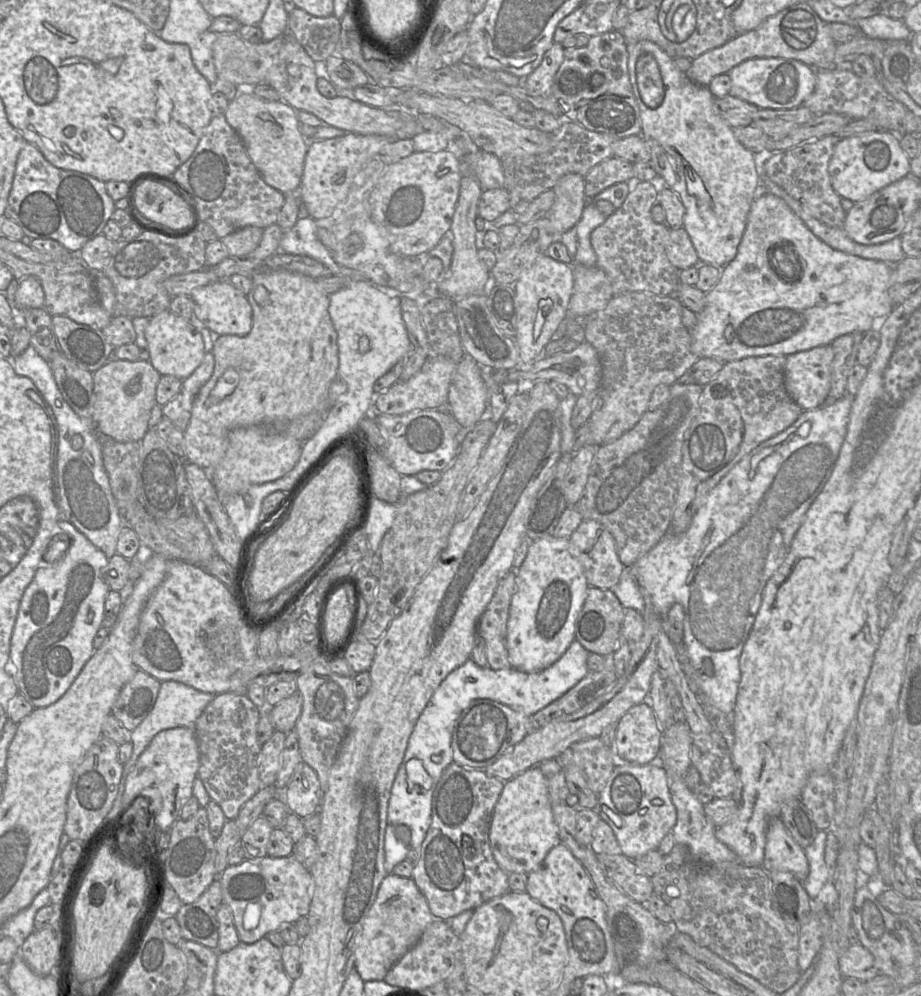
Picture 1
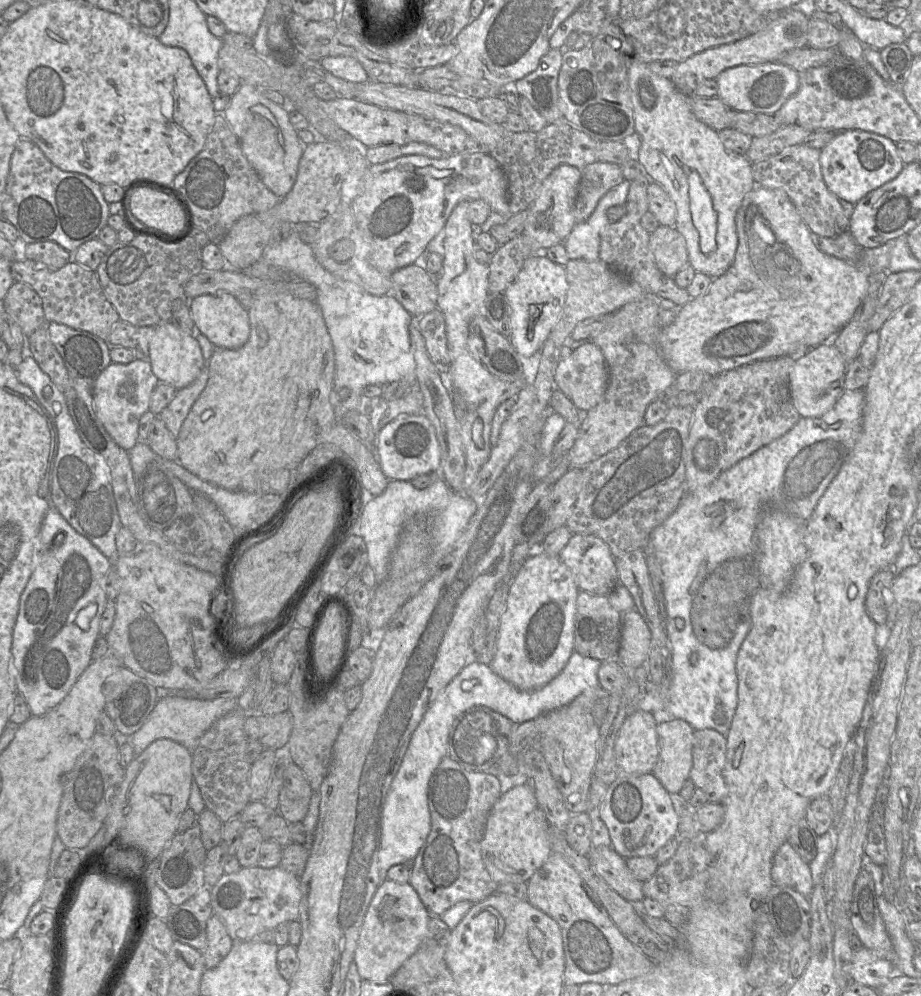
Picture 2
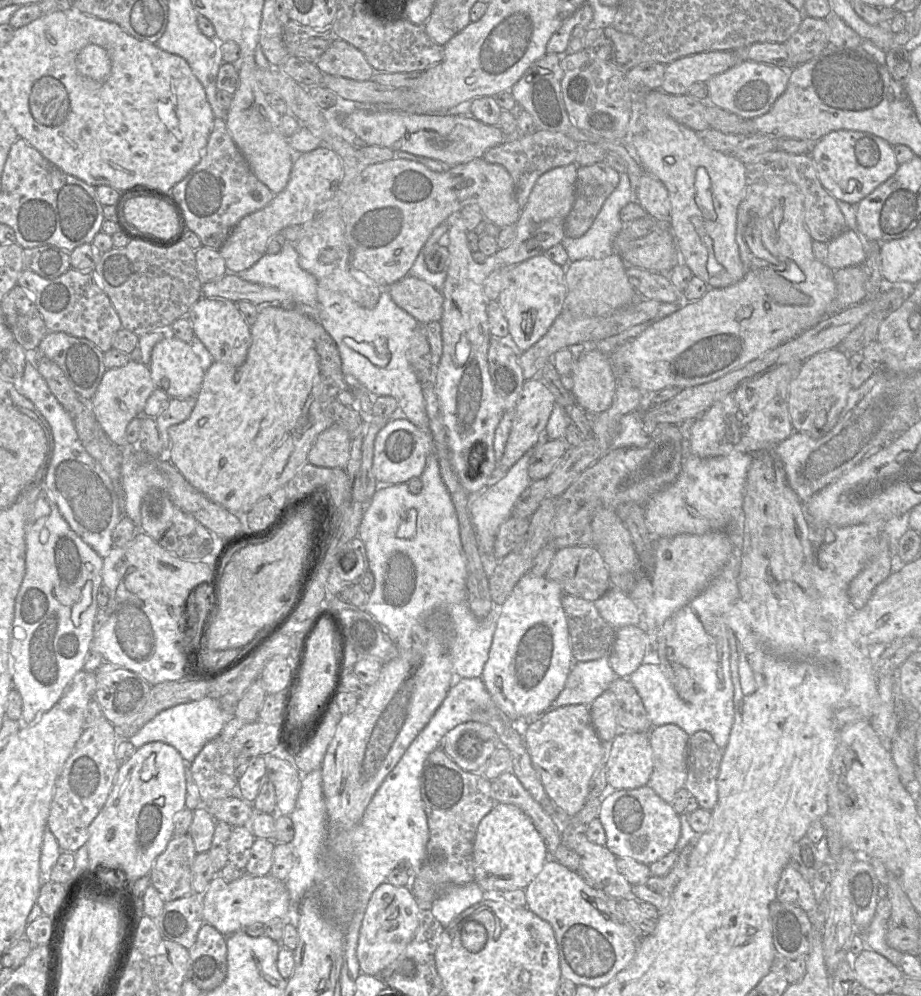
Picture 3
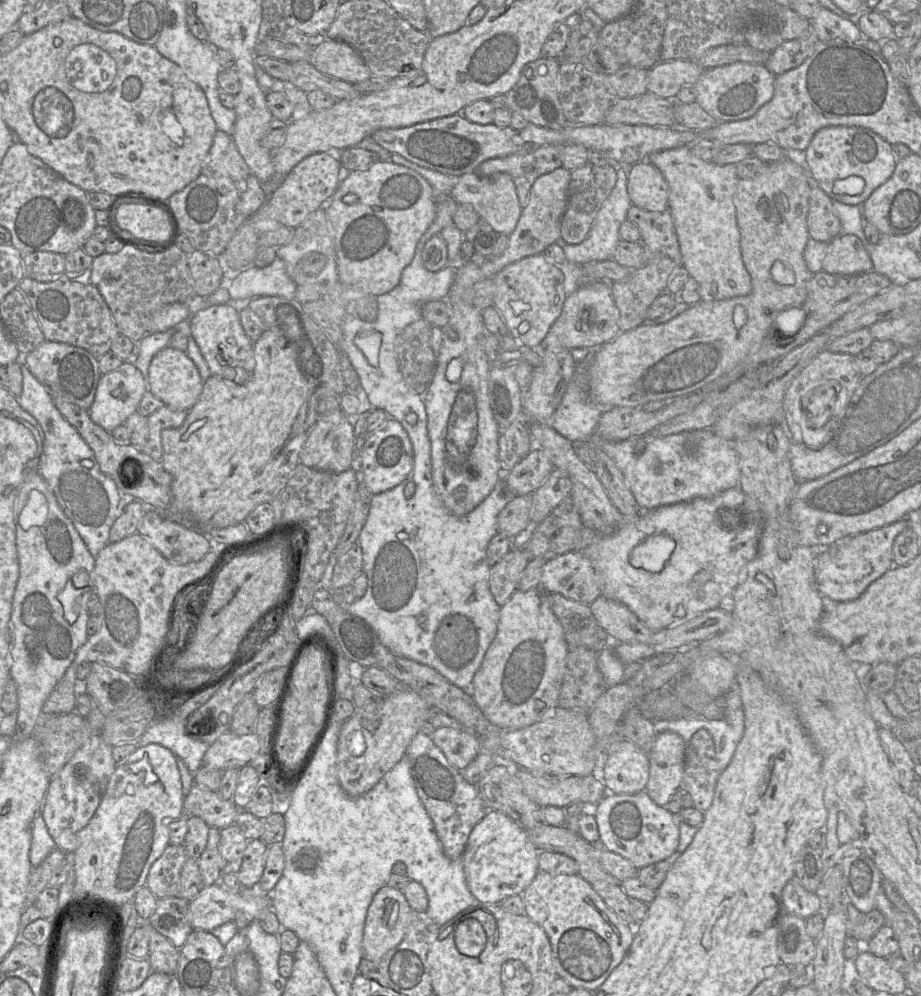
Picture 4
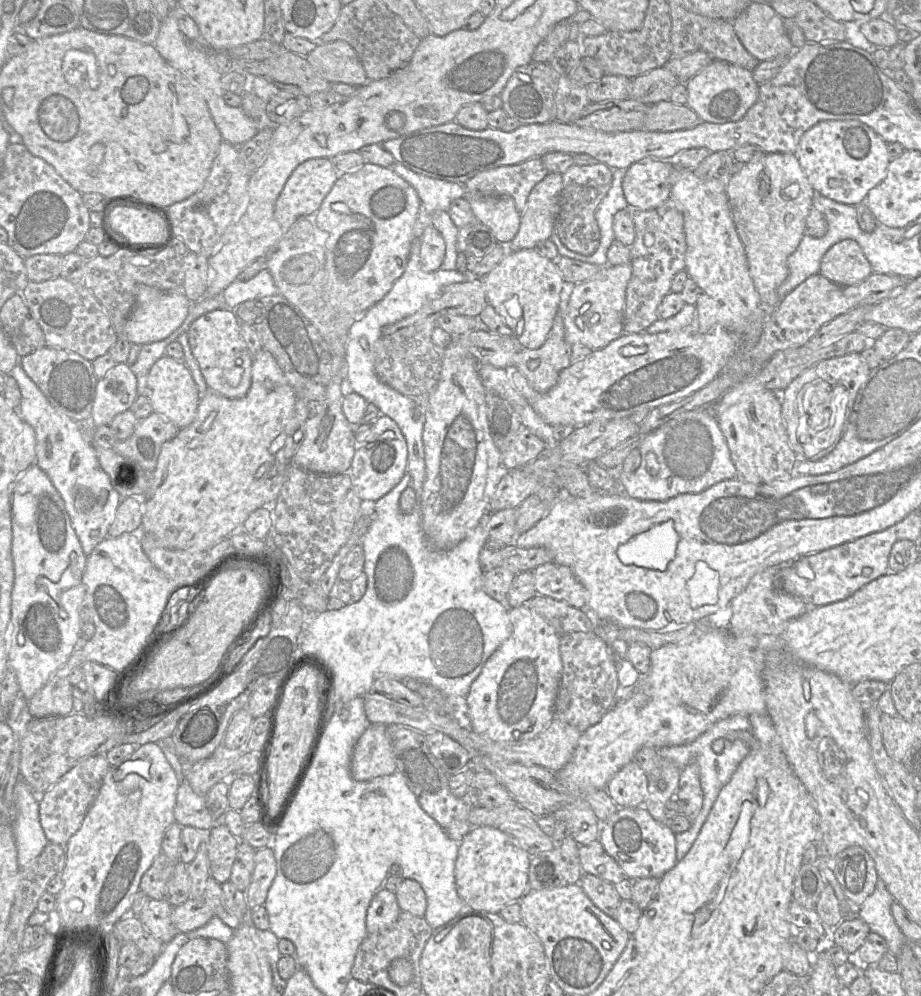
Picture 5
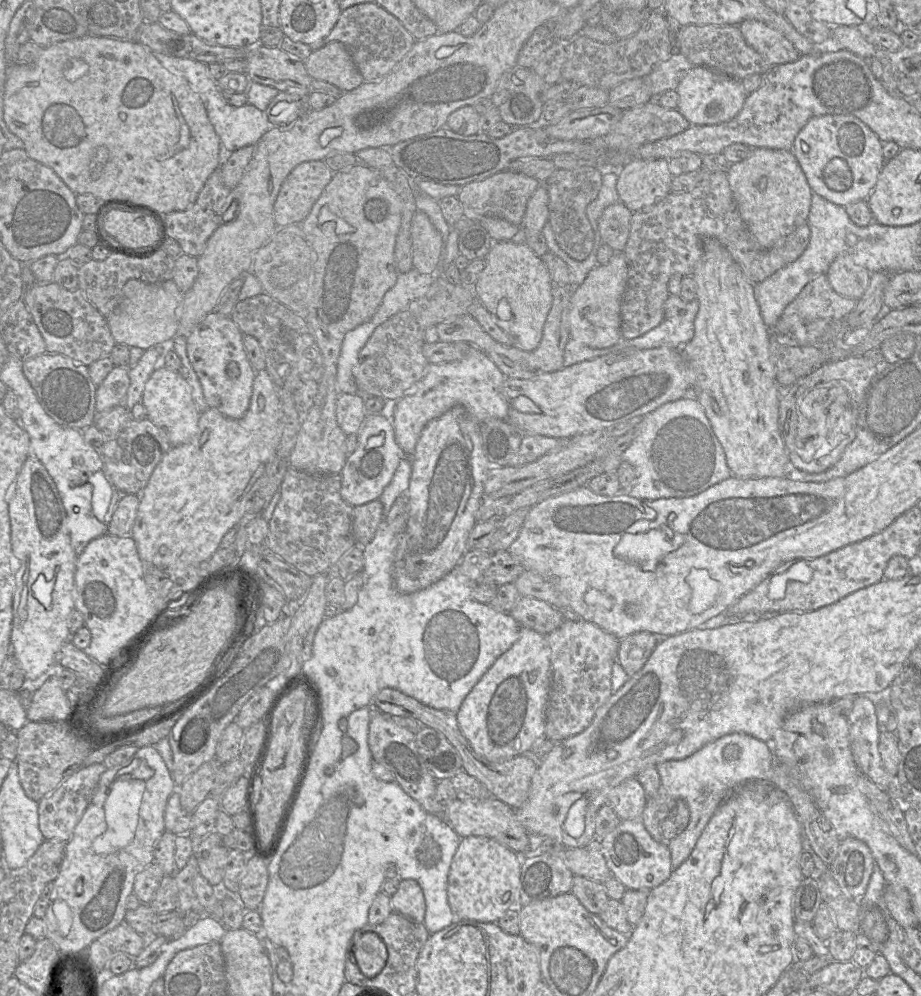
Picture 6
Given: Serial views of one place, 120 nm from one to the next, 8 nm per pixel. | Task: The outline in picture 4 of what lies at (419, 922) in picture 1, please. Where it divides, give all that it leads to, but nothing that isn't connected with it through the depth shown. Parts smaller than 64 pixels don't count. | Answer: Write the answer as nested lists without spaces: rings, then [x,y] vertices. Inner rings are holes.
[[[381,887],[367,910],[363,933],[363,957],[377,961],[403,939],[411,907],[402,890]]]

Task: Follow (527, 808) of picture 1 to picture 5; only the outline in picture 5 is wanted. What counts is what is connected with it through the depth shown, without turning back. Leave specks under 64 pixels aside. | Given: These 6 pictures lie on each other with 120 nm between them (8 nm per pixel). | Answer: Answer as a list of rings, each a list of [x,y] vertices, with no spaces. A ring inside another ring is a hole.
[[[490,826],[473,827],[459,843],[455,881],[459,896],[468,908],[500,913],[509,903],[520,901],[529,890],[531,856],[501,830]]]

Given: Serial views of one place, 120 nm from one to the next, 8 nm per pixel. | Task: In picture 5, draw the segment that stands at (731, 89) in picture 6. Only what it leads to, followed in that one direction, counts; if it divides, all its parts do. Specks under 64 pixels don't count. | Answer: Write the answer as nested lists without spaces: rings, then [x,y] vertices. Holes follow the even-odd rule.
[[[713,61],[686,82],[686,105],[701,118],[702,122],[736,122],[757,101],[759,86],[753,78],[753,71],[725,61]]]

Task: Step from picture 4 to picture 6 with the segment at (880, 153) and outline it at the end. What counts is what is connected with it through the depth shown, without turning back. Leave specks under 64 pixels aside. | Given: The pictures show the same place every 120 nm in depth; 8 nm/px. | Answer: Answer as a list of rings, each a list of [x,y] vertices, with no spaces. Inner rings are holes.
[[[822,115],[810,119],[795,138],[792,153],[813,193],[846,207],[867,200],[885,164],[884,143],[860,119],[851,115]]]

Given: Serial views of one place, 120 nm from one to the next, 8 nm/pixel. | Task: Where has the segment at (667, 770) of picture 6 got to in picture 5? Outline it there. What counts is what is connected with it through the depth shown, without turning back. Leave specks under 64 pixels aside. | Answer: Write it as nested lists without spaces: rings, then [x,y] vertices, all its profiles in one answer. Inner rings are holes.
[[[733,717],[727,721],[721,720],[715,723],[693,742],[659,749],[661,759],[671,761],[681,770],[691,763],[697,763],[700,768],[700,783],[704,795],[703,805],[691,827],[685,832],[675,834],[677,861],[681,861],[690,851],[706,822],[721,789],[730,781],[739,764],[749,754],[753,747],[755,747],[755,737],[752,733],[749,717]],[[718,739],[724,740],[724,748],[721,753],[715,753],[712,748],[712,744]]]

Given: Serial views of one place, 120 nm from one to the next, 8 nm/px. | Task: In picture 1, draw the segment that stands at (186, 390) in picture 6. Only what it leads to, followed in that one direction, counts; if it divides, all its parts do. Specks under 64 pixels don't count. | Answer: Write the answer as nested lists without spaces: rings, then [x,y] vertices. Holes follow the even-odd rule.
[[[170,309],[149,319],[145,337],[150,354],[149,362],[161,375],[171,375],[184,380],[202,363],[206,353],[202,334],[196,329],[192,320],[181,318],[173,314]]]

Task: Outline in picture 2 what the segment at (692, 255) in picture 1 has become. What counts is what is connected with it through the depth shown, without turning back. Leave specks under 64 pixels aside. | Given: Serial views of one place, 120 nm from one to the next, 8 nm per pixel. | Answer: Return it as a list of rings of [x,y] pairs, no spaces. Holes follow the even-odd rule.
[[[661,226],[650,234],[650,250],[660,272],[666,277],[674,277],[689,265],[686,241],[675,226]]]

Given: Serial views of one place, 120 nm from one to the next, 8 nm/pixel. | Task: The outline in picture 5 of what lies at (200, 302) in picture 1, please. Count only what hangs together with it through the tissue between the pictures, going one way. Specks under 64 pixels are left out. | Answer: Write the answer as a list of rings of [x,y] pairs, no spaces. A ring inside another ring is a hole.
[[[221,308],[205,313],[195,319],[188,330],[192,354],[197,360],[208,389],[229,399],[243,398],[249,391],[254,357],[241,336],[240,321],[235,311]],[[241,368],[241,379],[237,385],[230,384],[227,374]]]

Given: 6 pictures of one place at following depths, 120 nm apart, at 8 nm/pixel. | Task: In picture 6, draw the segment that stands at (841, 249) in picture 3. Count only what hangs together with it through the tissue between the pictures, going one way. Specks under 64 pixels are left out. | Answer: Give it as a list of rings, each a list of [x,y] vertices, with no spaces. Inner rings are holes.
[[[849,255],[838,256],[826,272],[835,292],[846,298],[860,300],[865,294],[872,273],[856,264]]]

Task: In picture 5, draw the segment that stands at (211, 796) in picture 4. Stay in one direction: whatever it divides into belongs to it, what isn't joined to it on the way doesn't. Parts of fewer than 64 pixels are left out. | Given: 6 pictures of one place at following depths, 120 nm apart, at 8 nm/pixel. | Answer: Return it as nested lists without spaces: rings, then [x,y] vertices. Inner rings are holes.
[[[186,779],[180,782],[176,793],[174,817],[175,822],[182,827],[192,826],[200,830],[210,830],[217,823],[217,820],[213,819],[206,807],[205,795],[195,793]]]

